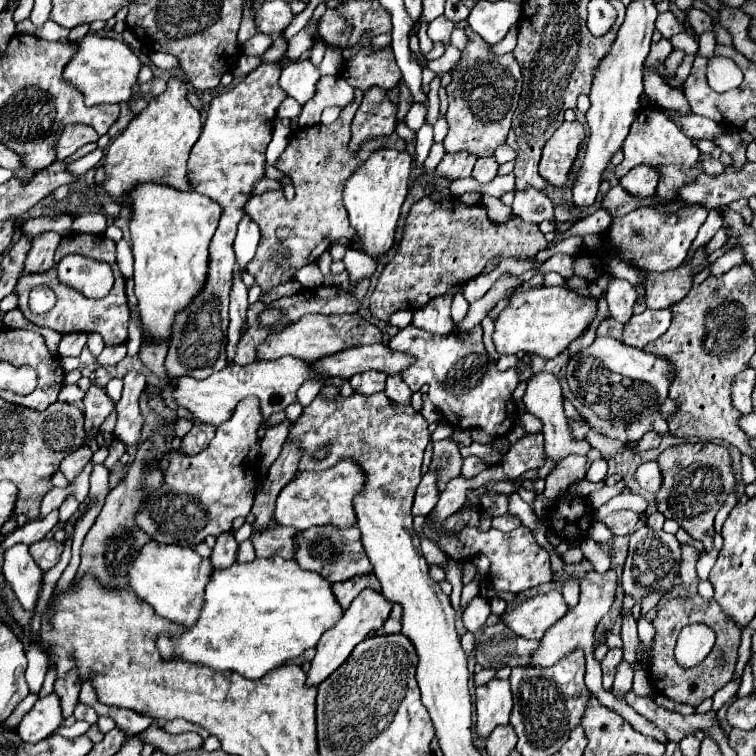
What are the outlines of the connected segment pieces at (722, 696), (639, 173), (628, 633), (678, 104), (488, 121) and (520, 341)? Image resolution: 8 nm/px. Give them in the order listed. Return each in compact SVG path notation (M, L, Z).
M732 680L732 682L728 682L722 690L718 690L718 692L714 694L714 698L712 698L712 700L714 700L714 702L712 702L712 710L718 712L718 710L720 710L720 708L734 696L734 692L738 690L738 686L740 686L740 684Z
M642 164L630 170L624 178L620 178L620 186L638 198L644 198L646 190L656 190L658 176L660 174L656 168L648 168L648 164Z
M620 610L622 614L622 640L624 640L624 660L630 662L630 666L636 666L636 646L638 646L638 634L636 634L636 618L632 610Z
M644 66L644 92L650 98L650 102L654 102L660 108L670 108L670 110L678 110L680 114L688 114L690 112L690 104L684 98L680 88L670 88L664 84L664 78L646 68Z
M466 26L464 30L468 36L468 44L462 50L458 64L450 70L452 80L446 86L446 92L448 92L448 112L446 112L448 134L444 138L444 146L446 146L446 152L466 150L466 152L474 152L478 156L492 156L494 150L506 142L506 136L508 136L508 130L512 124L512 116L514 116L516 104L522 94L522 72L520 72L520 66L512 54L498 56L490 50L490 46L484 44L484 40L480 40L480 36L476 36L476 32L472 32L470 26Z
M538 286L522 290L520 294L512 294L508 306L494 320L494 346L498 354L538 354L542 358L554 358L564 352L594 320L596 316L596 300L588 296L580 296L574 290L566 290L560 286Z

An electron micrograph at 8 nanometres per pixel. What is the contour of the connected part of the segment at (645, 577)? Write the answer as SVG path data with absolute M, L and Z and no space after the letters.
M640 528L630 536L630 548L622 572L622 588L628 596L640 600L650 590L670 588L672 580L678 574L678 568L680 568L680 542L676 540L676 536L666 532L656 532L650 528Z

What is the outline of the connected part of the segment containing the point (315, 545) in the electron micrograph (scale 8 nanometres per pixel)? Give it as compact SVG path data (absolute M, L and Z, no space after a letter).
M312 526L298 534L296 538L296 556L300 568L312 570L320 576L324 576L330 584L350 580L352 576L368 576L372 574L372 564L360 544L360 530L356 526L352 528L336 528L336 526Z

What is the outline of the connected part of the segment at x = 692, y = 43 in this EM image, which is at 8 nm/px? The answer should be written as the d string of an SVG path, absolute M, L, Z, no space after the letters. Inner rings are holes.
M686 32L674 35L672 38L670 38L670 42L674 49L684 50L686 54L696 54L698 51L698 43Z

